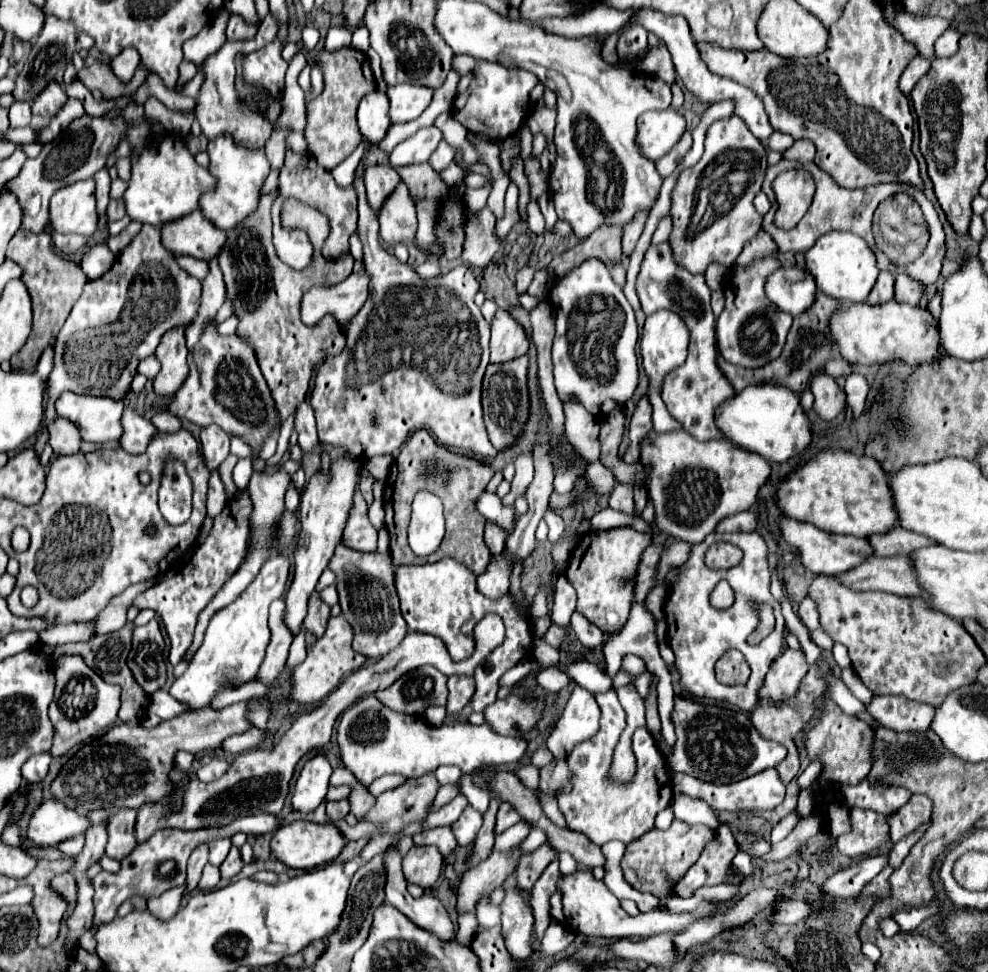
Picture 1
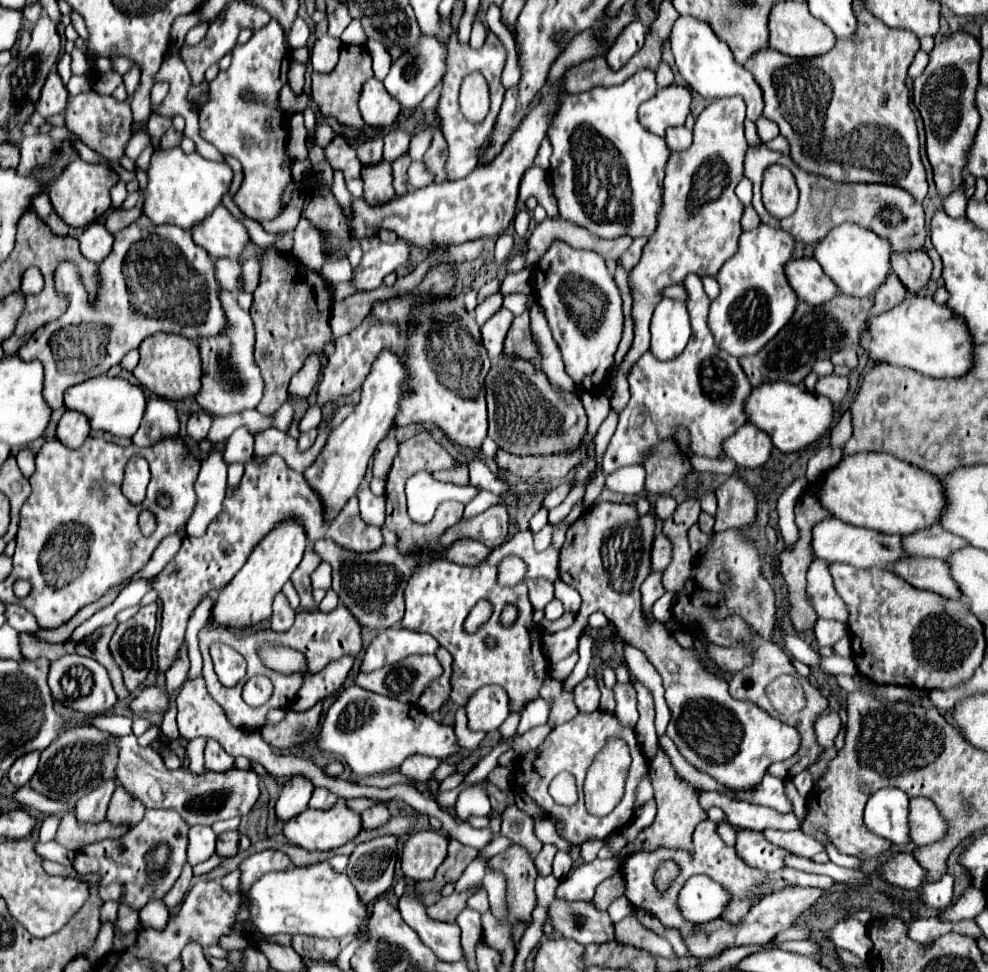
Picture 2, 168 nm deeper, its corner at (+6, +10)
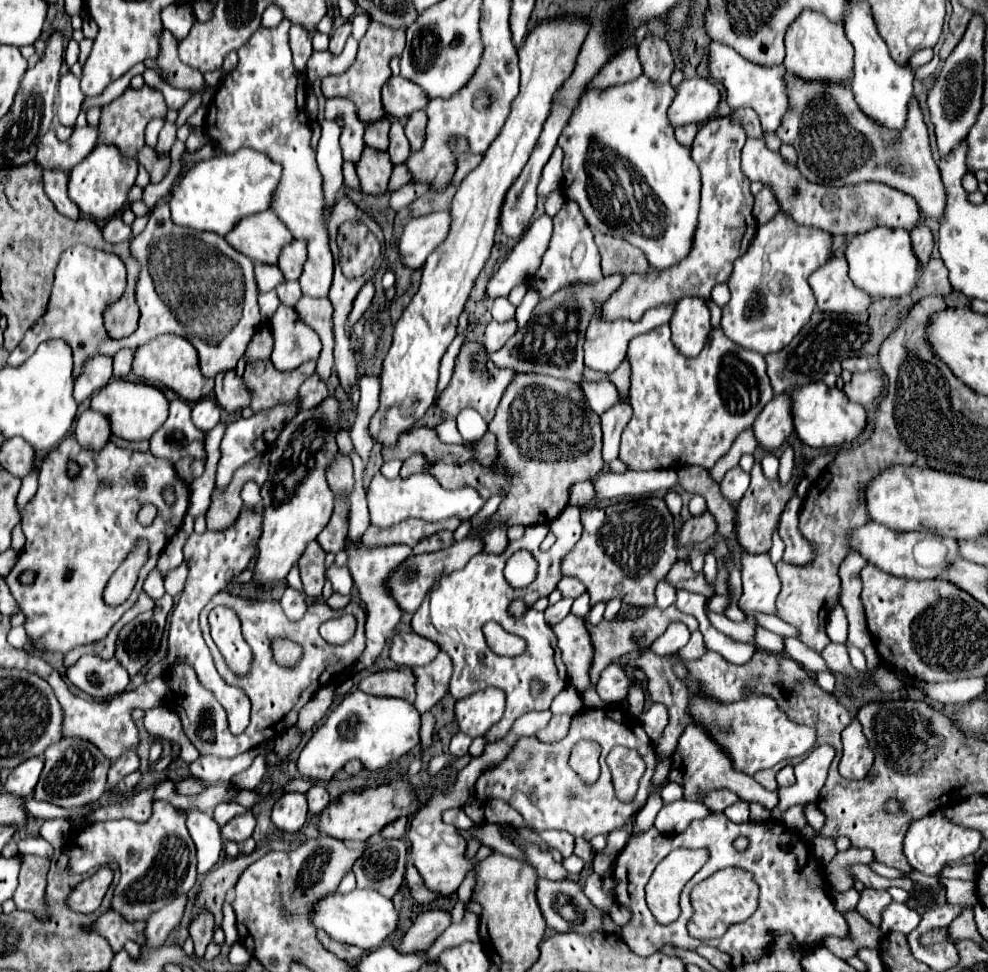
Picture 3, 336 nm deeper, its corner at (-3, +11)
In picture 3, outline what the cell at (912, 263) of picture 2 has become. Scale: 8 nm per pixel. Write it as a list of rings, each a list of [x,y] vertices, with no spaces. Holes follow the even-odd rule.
[[[919,225],[915,231],[911,231],[911,243],[913,243],[913,251],[915,251],[921,267],[927,265],[929,255],[933,251],[933,235],[931,235],[929,227],[927,225]]]

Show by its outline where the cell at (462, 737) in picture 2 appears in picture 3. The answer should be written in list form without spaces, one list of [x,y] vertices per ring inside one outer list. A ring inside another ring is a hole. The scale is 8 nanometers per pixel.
[[[459,731],[452,737],[448,752],[455,757],[463,757],[463,755],[467,755],[467,749],[469,749],[471,741],[473,741],[471,737]]]

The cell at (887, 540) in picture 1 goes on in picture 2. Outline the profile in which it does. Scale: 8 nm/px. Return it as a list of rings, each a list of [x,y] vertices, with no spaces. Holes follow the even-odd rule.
[[[942,526],[926,528],[924,532],[914,532],[910,536],[904,536],[904,548],[910,556],[930,556],[930,558],[948,560],[950,554],[966,546],[970,544],[964,538],[954,536]]]

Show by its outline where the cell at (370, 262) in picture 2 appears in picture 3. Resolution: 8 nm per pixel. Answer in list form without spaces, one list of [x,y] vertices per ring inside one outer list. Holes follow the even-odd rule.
[[[437,211],[411,219],[405,225],[397,245],[401,265],[409,269],[423,267],[429,253],[447,237],[447,227],[449,227],[447,211]]]

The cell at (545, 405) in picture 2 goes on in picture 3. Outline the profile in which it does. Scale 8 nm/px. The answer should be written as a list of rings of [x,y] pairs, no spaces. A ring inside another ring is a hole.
[[[515,373],[513,381],[507,385],[489,429],[497,437],[501,465],[517,471],[517,477],[505,479],[491,469],[471,465],[471,461],[463,465],[435,463],[429,469],[429,473],[445,489],[459,489],[469,485],[475,487],[483,499],[489,499],[495,493],[505,493],[503,503],[493,515],[493,521],[503,525],[493,529],[489,535],[483,535],[485,551],[497,555],[505,551],[505,529],[509,525],[549,525],[559,515],[559,511],[567,507],[569,485],[575,481],[595,479],[595,475],[603,469],[605,463],[601,459],[599,415],[587,407],[581,387],[575,387],[577,385],[571,381],[553,379],[541,373]]]

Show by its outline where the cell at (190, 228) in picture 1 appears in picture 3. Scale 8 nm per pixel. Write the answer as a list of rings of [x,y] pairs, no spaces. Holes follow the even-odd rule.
[[[261,211],[255,215],[245,215],[227,235],[225,241],[245,257],[257,263],[277,263],[279,251],[291,243],[293,235],[275,217],[275,213]]]

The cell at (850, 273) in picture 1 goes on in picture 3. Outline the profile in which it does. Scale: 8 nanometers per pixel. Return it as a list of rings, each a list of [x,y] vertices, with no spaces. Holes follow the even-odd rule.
[[[875,227],[859,233],[845,249],[851,281],[871,297],[901,297],[909,293],[919,277],[919,261],[913,255],[909,233],[903,229]]]

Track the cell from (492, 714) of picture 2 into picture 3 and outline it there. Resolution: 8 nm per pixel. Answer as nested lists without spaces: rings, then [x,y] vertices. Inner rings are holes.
[[[487,687],[467,699],[459,699],[455,705],[459,729],[471,737],[485,735],[495,723],[501,721],[505,713],[505,699],[505,691],[497,687]]]

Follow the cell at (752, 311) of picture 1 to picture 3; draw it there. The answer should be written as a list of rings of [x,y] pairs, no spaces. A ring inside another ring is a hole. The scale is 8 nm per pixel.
[[[783,213],[755,233],[745,255],[735,259],[729,279],[731,299],[723,307],[723,333],[737,345],[761,355],[781,351],[801,331],[815,309],[807,277],[831,257],[831,235],[815,227],[795,225]]]

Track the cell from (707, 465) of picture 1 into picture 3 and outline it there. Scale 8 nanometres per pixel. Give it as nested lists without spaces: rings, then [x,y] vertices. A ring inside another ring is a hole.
[[[789,393],[775,395],[771,399],[771,403],[755,419],[753,433],[755,433],[759,447],[763,447],[765,451],[773,453],[773,451],[781,449],[781,445],[793,433]]]

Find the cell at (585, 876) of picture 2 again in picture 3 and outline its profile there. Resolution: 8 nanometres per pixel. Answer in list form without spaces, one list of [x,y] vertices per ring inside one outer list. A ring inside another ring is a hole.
[[[591,873],[583,885],[583,893],[597,905],[597,907],[603,907],[603,911],[609,911],[611,907],[611,901],[609,897],[603,893],[601,889],[601,879],[597,877],[597,873]]]

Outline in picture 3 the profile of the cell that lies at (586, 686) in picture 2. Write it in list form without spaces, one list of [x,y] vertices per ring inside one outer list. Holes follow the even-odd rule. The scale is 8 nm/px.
[[[609,665],[603,673],[601,679],[597,683],[597,693],[601,697],[603,703],[617,703],[619,699],[623,699],[627,695],[627,687],[629,687],[629,677],[625,675],[621,665]]]

